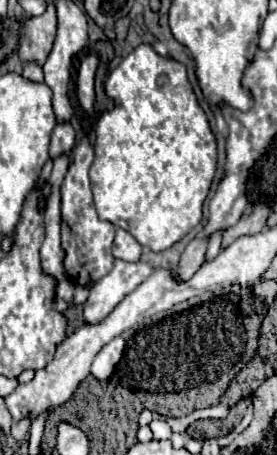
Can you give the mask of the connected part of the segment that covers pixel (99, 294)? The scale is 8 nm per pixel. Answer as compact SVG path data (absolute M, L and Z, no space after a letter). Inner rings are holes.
M116 259L112 271L90 289L84 303L84 325L104 321L126 295L130 295L144 279L152 275L152 271L154 269L148 263L128 263Z

